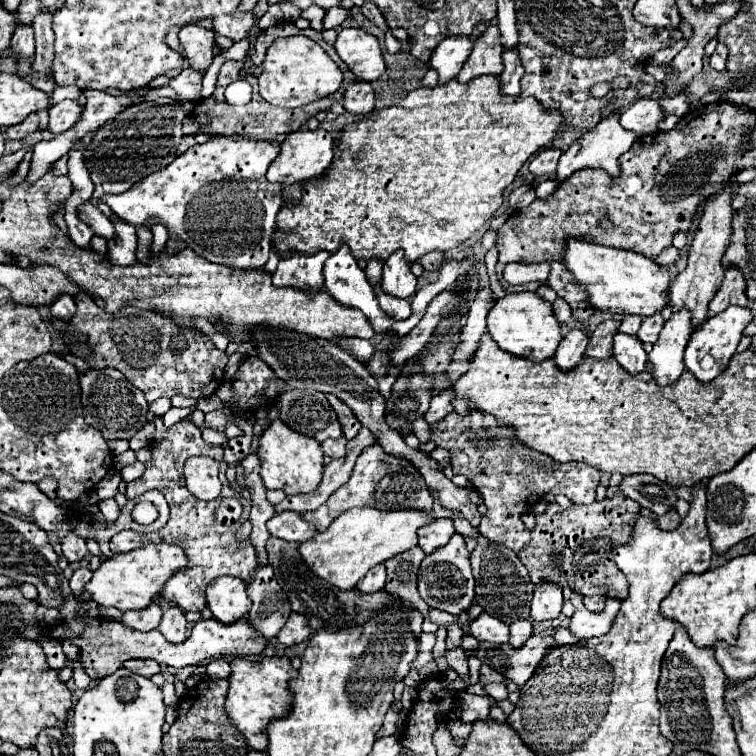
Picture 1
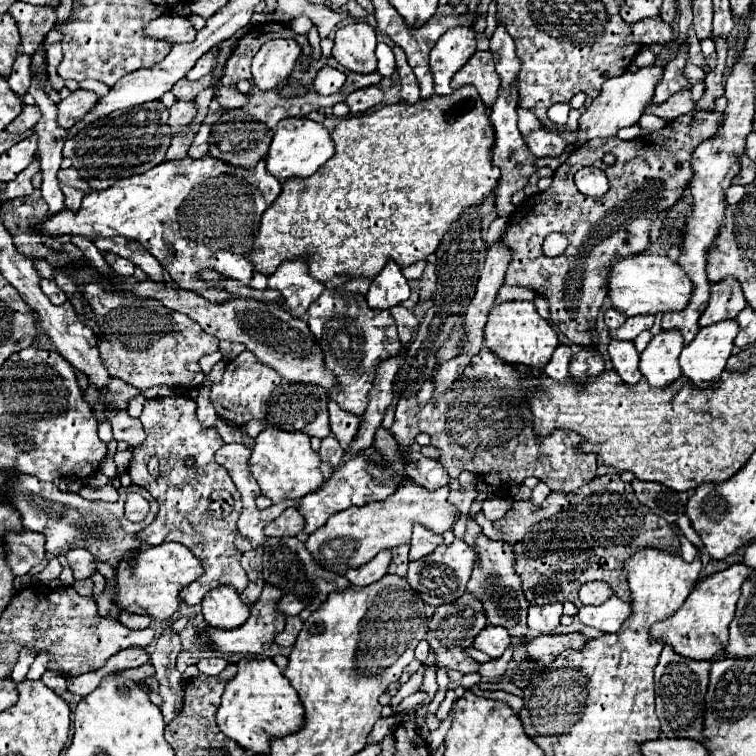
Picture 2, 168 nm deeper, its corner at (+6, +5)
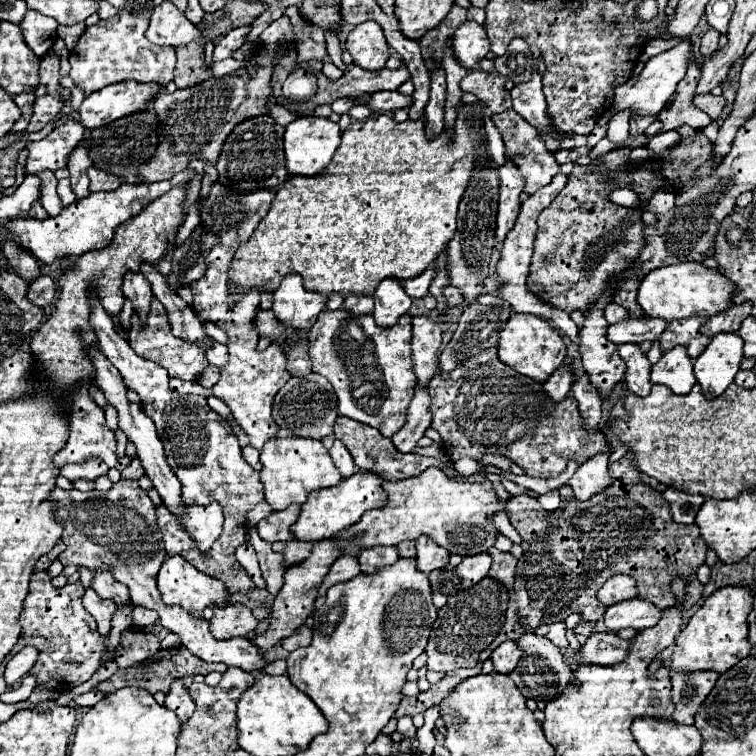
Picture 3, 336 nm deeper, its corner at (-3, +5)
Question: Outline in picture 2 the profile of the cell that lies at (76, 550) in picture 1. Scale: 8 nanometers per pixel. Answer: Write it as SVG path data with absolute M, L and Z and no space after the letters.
M71 549L67 555L69 567L73 569L73 575L77 581L89 579L93 573L97 573L97 561L87 549Z

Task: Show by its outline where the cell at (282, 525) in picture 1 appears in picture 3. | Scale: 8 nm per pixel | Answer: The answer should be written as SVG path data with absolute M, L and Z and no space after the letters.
M290 505L284 511L274 511L270 517L262 519L256 527L262 539L274 543L274 541L290 541L294 539L290 527L300 515L300 505Z

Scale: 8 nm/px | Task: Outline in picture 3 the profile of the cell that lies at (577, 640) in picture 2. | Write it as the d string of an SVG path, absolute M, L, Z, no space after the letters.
M592 633L576 655L574 663L596 663L596 665L614 665L622 661L628 653L630 641L618 639L614 633Z

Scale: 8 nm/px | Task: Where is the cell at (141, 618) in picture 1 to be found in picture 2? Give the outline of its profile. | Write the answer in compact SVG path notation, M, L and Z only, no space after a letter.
M121 611L119 621L121 621L125 627L129 627L129 629L145 629L145 627L149 627L151 617L149 617L149 615L135 615L135 613Z

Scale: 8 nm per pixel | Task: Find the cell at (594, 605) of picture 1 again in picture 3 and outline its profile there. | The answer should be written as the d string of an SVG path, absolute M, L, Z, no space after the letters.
M616 575L610 577L600 589L598 589L598 601L604 603L606 607L618 603L618 601L626 601L636 597L636 581L632 577L626 575Z

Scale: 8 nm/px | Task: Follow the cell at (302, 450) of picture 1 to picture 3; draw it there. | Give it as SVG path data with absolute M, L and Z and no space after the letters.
M286 437L286 439L270 439L266 441L264 449L260 451L262 471L260 481L264 483L266 501L274 511L282 511L292 503L306 503L308 493L314 489L334 487L340 483L340 473L334 467L328 451L316 439L302 439L302 437Z

